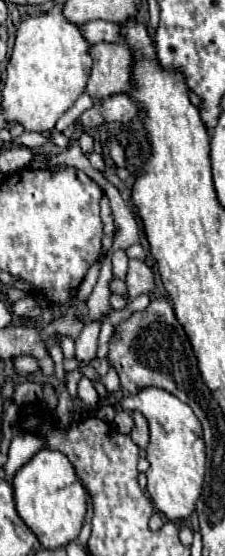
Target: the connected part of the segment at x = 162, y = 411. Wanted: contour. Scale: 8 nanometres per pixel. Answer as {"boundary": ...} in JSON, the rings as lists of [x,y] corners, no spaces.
{"boundary":[[[155,386],[143,388],[135,396],[123,398],[119,404],[127,412],[143,412],[149,428],[153,428],[151,442],[147,446],[147,494],[151,502],[169,522],[181,522],[181,518],[189,518],[195,512],[195,504],[203,492],[205,480],[203,432],[193,410],[173,394]]]}

